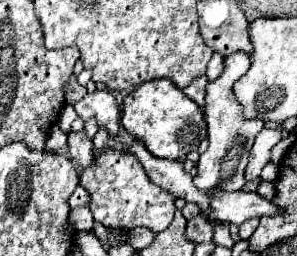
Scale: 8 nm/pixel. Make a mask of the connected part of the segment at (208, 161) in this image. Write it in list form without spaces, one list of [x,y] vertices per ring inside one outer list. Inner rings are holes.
[[[239,50],[235,54],[225,56],[225,68],[223,74],[207,84],[207,94],[205,94],[205,118],[209,124],[209,148],[207,152],[201,154],[197,162],[197,176],[193,178],[195,186],[201,190],[211,190],[211,188],[221,188],[221,190],[239,190],[245,184],[243,172],[247,166],[249,150],[255,142],[255,136],[265,128],[263,120],[247,120],[243,118],[243,108],[239,106],[235,94],[233,94],[233,82],[239,80],[249,68],[251,68],[251,58],[247,52]]]

